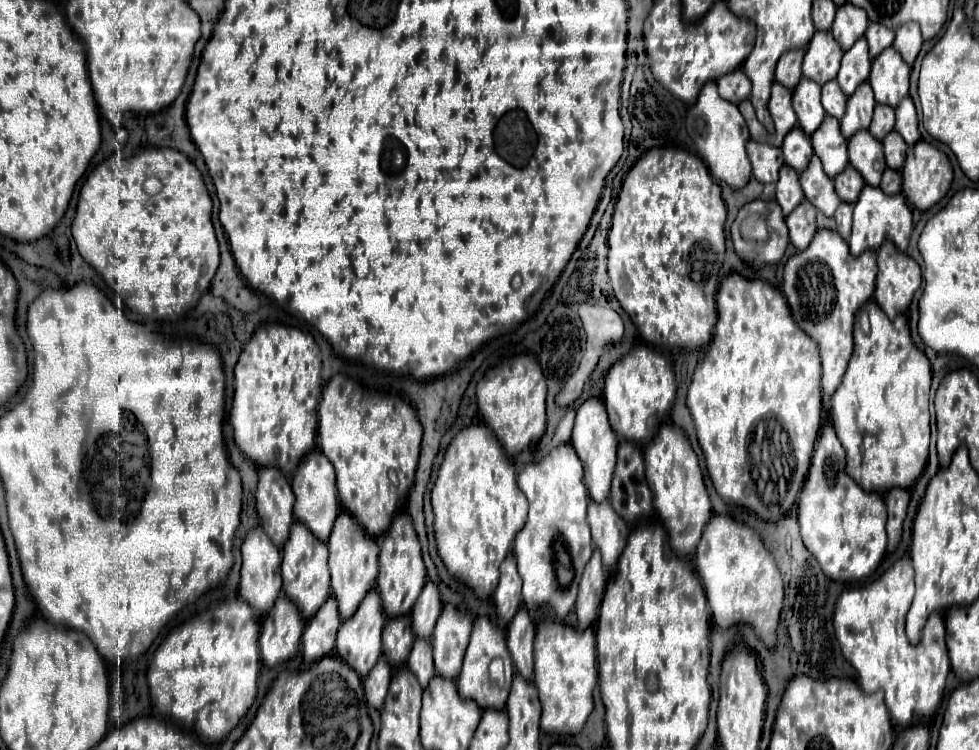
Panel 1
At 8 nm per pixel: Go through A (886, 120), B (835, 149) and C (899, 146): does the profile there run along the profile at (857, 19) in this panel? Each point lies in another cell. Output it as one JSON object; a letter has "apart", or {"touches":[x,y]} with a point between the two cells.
{"A":"apart","B":"apart","C":"apart"}

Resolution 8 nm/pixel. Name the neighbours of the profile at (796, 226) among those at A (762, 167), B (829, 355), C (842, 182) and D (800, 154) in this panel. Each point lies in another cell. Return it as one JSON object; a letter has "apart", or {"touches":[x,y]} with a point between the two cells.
{"A":"apart","B":{"touches":[809,243]},"C":"apart","D":"apart"}

